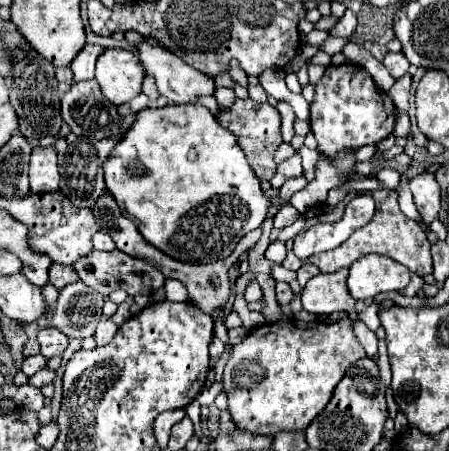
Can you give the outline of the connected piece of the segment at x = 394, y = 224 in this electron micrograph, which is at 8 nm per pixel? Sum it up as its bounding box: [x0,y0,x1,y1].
[307,190,433,276]

